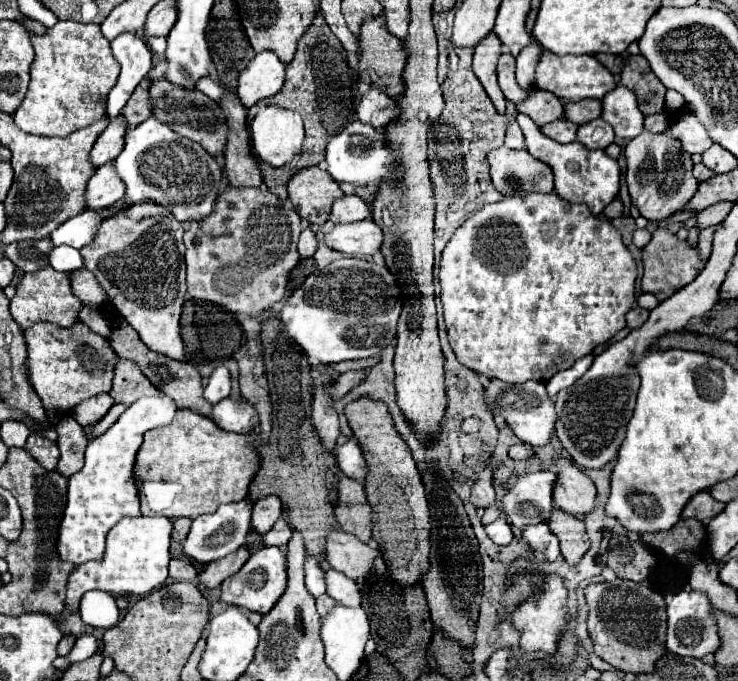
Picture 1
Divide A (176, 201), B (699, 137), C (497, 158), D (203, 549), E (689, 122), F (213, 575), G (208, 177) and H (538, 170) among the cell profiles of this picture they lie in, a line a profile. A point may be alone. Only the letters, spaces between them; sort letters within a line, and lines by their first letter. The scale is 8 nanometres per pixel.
A G
B E
C H
D
F

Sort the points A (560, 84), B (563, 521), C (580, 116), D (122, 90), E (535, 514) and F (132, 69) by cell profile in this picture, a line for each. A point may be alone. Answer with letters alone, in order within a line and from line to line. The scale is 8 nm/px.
A
B
C
D F
E

